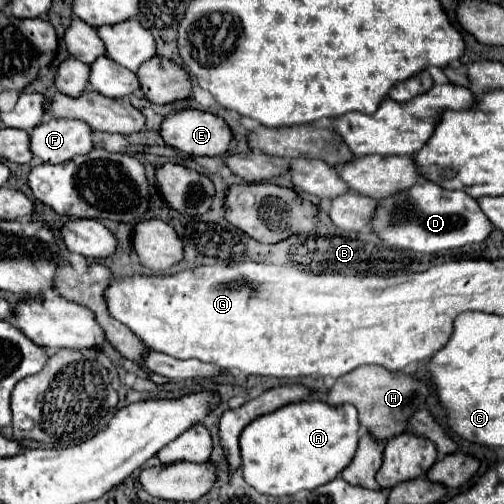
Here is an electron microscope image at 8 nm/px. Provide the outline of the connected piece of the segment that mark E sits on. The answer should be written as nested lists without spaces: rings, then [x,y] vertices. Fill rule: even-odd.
[[[191,108],[167,114],[161,122],[159,134],[167,146],[177,148],[189,156],[221,156],[227,152],[229,138],[231,138],[229,126],[219,116],[201,110],[191,110]]]

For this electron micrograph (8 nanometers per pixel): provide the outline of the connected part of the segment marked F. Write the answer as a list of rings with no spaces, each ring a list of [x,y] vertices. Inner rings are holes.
[[[49,118],[31,130],[31,152],[45,164],[61,164],[93,148],[91,128],[81,120]]]

